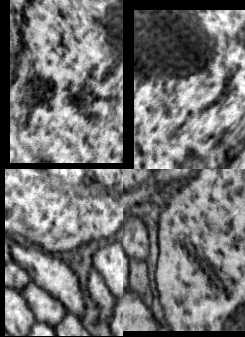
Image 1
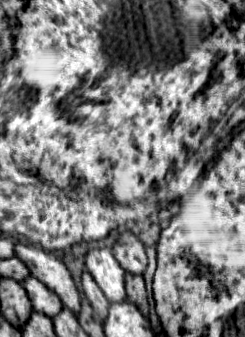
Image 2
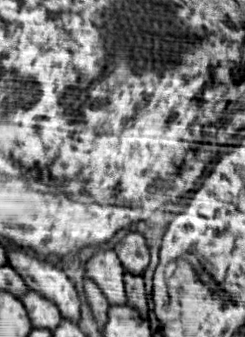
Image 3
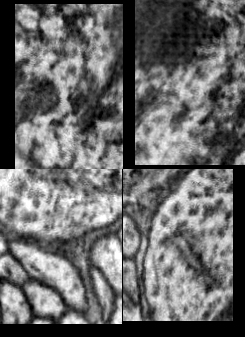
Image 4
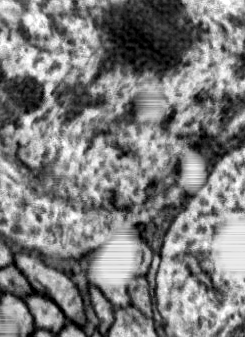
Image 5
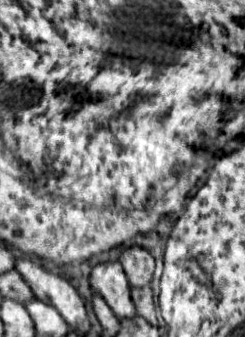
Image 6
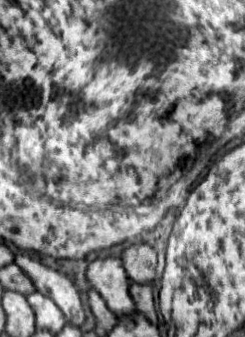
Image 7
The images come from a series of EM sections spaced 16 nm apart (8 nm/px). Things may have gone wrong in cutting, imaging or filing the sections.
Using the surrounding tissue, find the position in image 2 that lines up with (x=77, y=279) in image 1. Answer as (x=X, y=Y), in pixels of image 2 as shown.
(x=71, y=274)

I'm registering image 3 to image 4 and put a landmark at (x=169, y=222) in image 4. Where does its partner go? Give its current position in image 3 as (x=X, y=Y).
(x=180, y=241)

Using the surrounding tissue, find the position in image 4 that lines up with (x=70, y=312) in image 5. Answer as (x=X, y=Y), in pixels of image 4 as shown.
(x=73, y=300)

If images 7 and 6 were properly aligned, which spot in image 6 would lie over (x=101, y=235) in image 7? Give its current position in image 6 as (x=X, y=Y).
(x=100, y=239)

